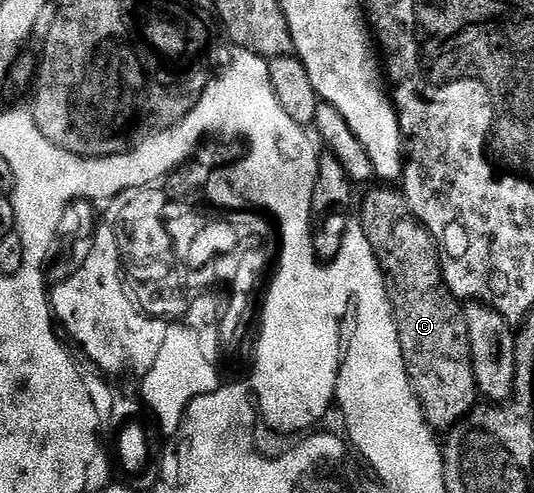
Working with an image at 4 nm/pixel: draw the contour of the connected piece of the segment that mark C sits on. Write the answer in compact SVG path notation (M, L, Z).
M388 184L377 187L365 196L358 221L370 240L380 271L384 273L412 391L433 431L447 432L457 426L478 402L464 306L445 284L436 241L412 215L403 193Z

